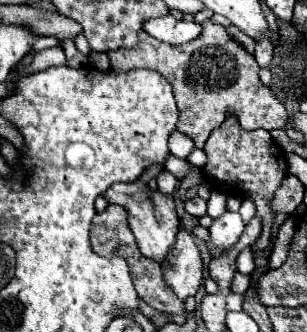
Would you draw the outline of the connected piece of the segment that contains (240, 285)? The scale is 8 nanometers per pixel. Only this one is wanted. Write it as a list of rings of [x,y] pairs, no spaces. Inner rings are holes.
[[[236,272],[233,281],[231,283],[231,290],[235,293],[244,294],[250,285],[250,276]]]

